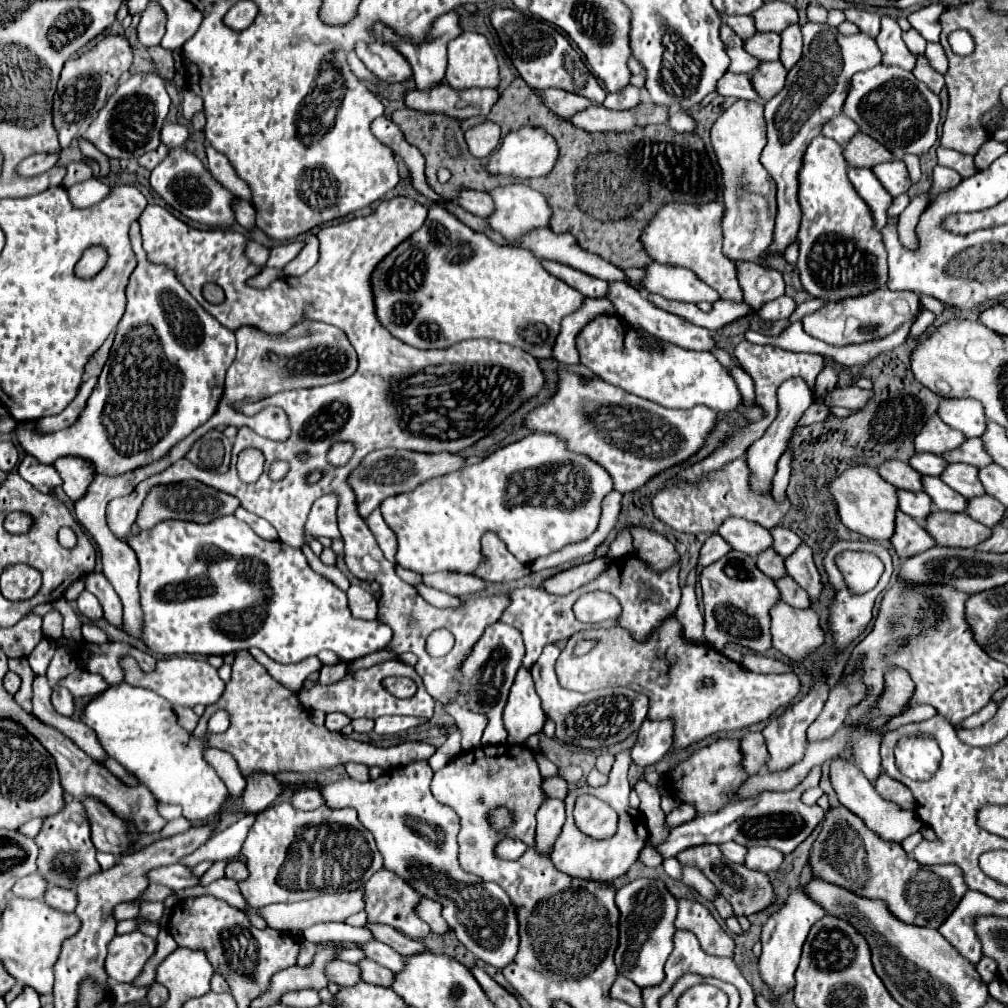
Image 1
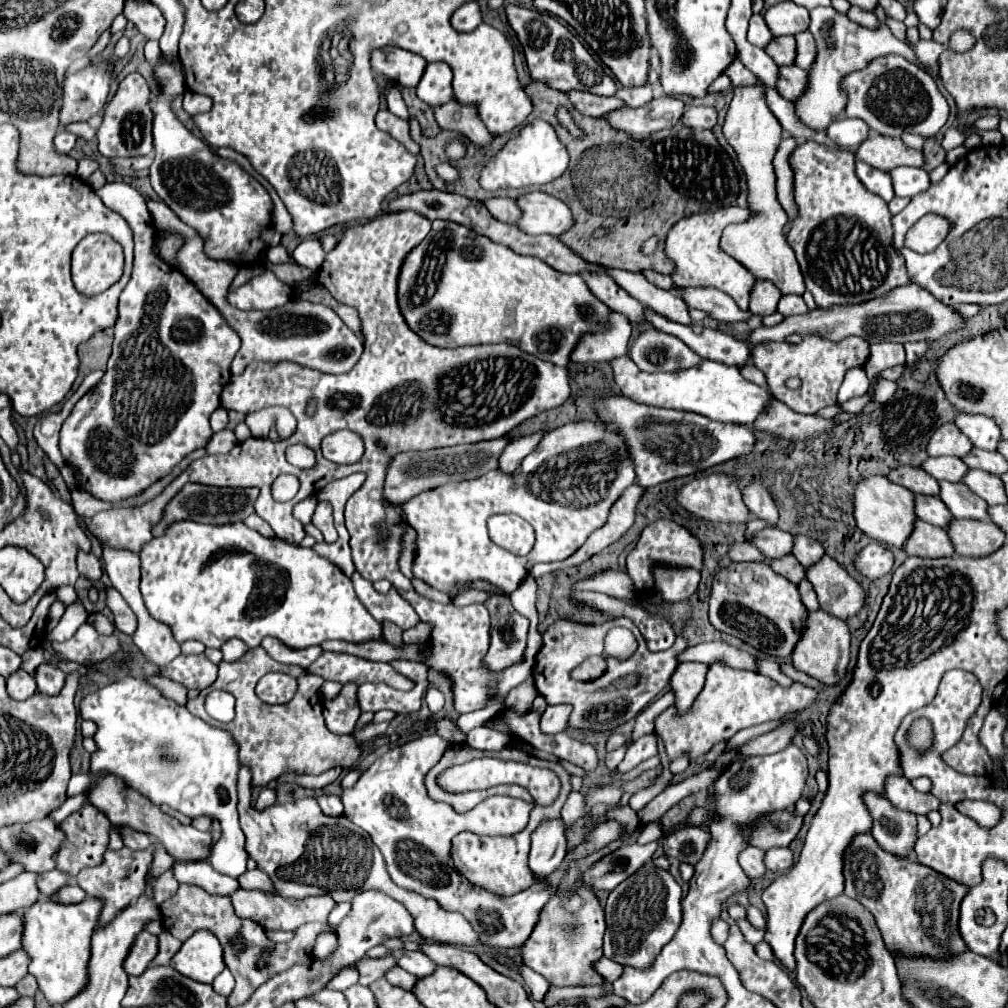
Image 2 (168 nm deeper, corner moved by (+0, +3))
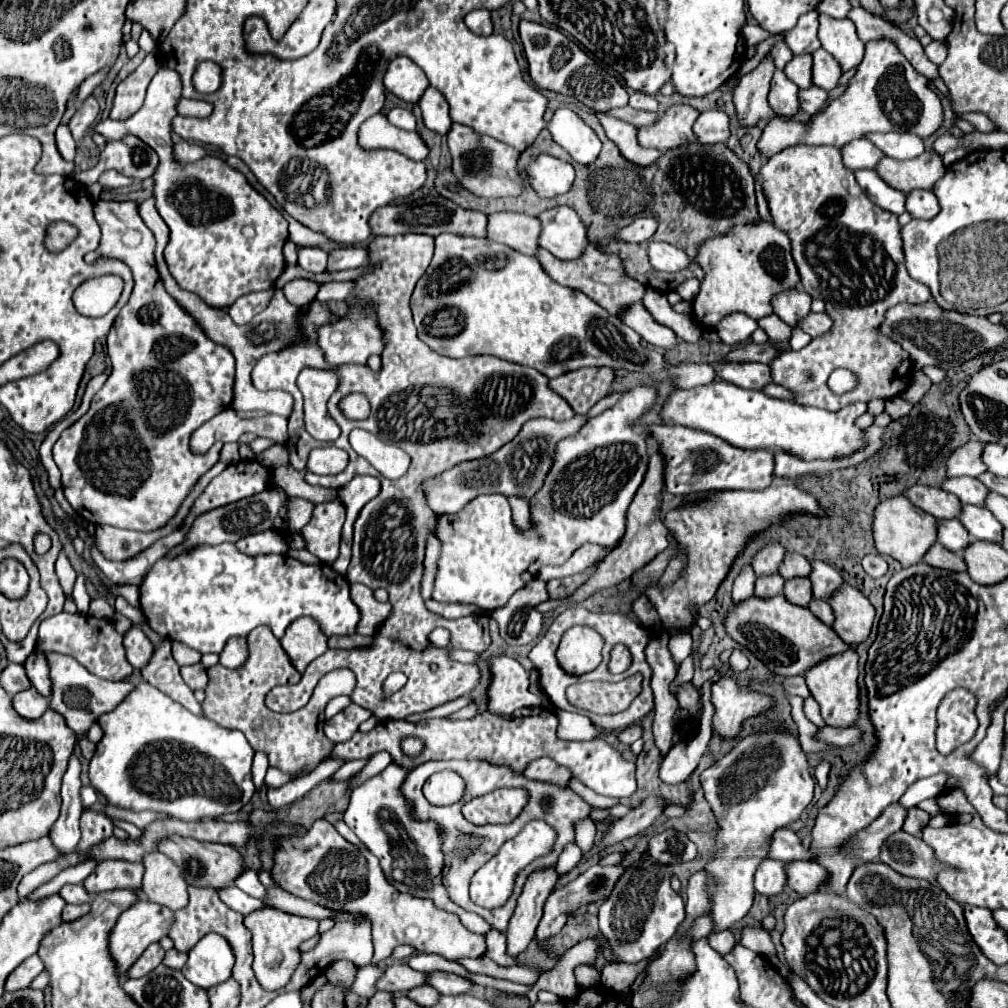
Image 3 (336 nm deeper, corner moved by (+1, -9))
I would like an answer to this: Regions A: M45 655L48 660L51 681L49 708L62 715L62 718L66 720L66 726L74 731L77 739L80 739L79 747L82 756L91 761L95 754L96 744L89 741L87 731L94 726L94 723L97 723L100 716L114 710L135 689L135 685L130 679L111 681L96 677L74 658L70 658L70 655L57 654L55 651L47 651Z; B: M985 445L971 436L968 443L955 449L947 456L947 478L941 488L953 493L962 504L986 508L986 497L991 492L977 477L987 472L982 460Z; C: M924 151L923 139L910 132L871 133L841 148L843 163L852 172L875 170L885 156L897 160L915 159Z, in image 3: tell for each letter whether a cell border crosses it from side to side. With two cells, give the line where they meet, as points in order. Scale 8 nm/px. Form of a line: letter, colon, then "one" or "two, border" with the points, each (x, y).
A: one
B: two, border (947, 478), (964, 475), (976, 478)
C: two, border (865, 138), (869, 139), (885, 155)

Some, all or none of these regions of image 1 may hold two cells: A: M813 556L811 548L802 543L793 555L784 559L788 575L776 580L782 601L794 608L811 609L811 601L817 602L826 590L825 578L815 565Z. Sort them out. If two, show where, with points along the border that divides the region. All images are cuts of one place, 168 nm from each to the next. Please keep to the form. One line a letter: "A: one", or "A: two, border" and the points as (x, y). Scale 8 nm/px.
A: two, border (788, 575), (801, 586), (812, 599)

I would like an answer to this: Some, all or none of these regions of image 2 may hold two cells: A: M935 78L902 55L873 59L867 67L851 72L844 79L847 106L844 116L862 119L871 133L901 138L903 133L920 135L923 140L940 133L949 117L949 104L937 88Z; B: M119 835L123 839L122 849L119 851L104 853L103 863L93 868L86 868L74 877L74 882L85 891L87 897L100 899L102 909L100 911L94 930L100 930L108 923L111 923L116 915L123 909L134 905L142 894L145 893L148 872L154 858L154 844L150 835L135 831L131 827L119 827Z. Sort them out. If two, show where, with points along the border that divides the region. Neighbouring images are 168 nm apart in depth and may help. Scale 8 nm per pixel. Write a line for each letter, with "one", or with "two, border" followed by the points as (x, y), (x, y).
A: one
B: two, border (152, 842), (149, 846), (141, 849), (124, 847)

